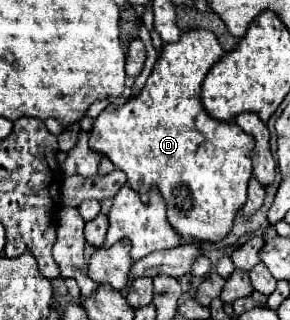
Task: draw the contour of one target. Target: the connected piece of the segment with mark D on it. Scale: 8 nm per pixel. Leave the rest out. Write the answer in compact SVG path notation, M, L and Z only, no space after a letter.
M202 28L182 32L178 42L162 46L142 92L122 106L104 108L90 130L92 148L108 156L116 168L126 172L130 188L134 188L142 196L148 194L148 188L152 184L160 188L168 206L168 220L186 242L190 242L192 238L202 242L222 240L230 232L238 208L242 208L246 202L246 186L252 176L250 154L256 140L244 134L242 128L234 122L230 124L210 118L200 100L200 82L222 54L224 50L220 48L220 42L216 40L216 36L212 36L212 32Z

